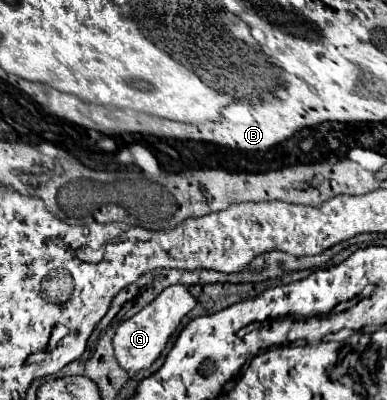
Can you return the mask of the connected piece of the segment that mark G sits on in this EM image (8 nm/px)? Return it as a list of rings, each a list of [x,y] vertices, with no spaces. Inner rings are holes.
[[[172,284],[168,288],[164,288],[144,310],[140,310],[136,316],[124,320],[114,336],[114,352],[116,352],[116,360],[118,364],[128,370],[128,374],[134,374],[142,368],[148,368],[158,356],[160,352],[166,348],[168,338],[176,332],[176,328],[180,326],[182,318],[196,306],[194,296],[188,292],[186,286],[182,284]],[[164,302],[168,302],[168,308],[162,308]]]

